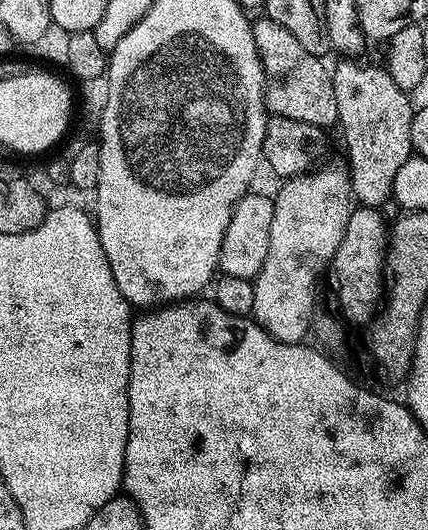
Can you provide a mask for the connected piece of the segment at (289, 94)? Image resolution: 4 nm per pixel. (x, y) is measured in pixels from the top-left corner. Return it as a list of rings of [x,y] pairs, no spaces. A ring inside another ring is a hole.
[[[259,16],[253,19],[254,39],[266,77],[266,108],[273,116],[288,116],[292,120],[304,120],[304,124],[332,127],[338,121],[336,92],[331,71],[321,57],[304,52],[304,47],[288,28],[280,28],[276,20]]]

